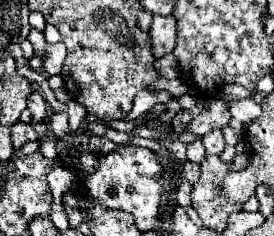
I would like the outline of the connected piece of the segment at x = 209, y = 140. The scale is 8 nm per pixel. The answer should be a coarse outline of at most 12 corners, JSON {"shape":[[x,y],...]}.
{"shape":[[208,131],[204,137],[206,155],[224,151],[224,133]]}

